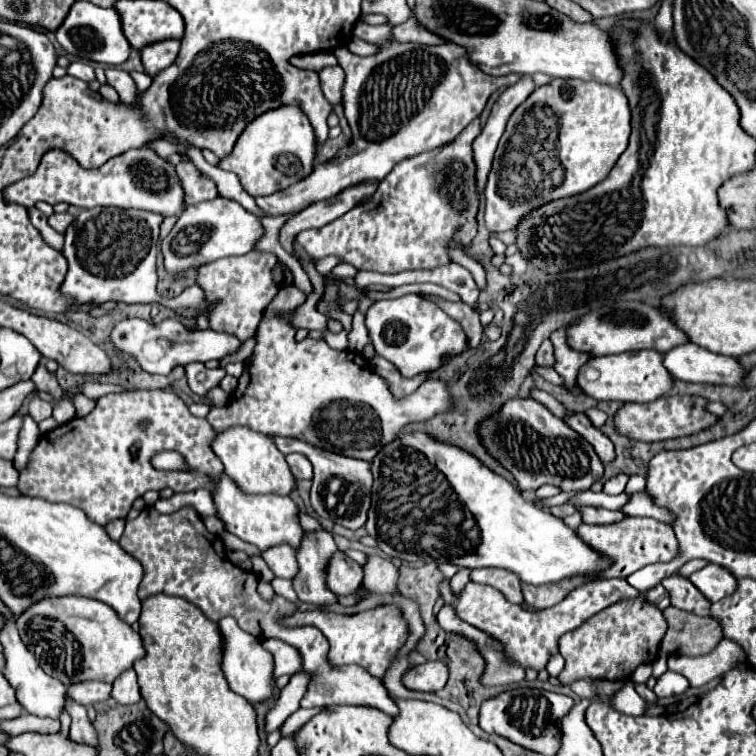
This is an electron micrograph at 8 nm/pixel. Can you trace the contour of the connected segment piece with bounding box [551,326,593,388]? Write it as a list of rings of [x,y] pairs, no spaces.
[[[567,326],[555,330],[555,334],[551,334],[551,342],[555,346],[555,372],[563,378],[563,384],[567,388],[577,388],[577,374],[579,368],[583,364],[587,364],[593,354],[583,354],[579,350],[573,350],[571,346],[567,346]]]

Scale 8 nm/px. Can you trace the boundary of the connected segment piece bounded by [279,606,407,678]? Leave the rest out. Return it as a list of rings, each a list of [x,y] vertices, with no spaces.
[[[379,606],[379,608],[361,612],[355,616],[341,616],[335,612],[327,612],[323,608],[311,610],[311,612],[297,610],[297,614],[283,614],[279,618],[279,622],[283,626],[315,626],[315,628],[319,628],[331,644],[329,660],[333,666],[359,664],[377,678],[383,678],[385,670],[391,664],[393,654],[401,648],[401,644],[407,638],[407,622],[401,618],[401,612],[395,606]]]

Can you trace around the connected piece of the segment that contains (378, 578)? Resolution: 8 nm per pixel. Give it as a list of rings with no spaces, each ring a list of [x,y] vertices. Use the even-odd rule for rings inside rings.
[[[369,556],[365,566],[365,588],[371,594],[397,594],[399,568],[381,556]]]

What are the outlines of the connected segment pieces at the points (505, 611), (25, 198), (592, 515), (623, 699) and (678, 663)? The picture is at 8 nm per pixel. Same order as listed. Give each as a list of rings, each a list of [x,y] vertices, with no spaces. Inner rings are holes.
[[[445,578],[439,584],[441,598],[445,606],[453,606],[457,616],[465,620],[467,624],[483,630],[503,646],[503,654],[509,660],[509,664],[521,666],[521,668],[533,668],[533,670],[545,670],[551,656],[559,654],[559,638],[581,626],[587,618],[593,614],[605,610],[607,606],[619,602],[619,600],[635,600],[639,598],[639,590],[631,588],[626,579],[613,578],[601,579],[597,582],[587,582],[579,588],[575,588],[567,598],[563,598],[559,604],[545,608],[545,610],[527,610],[519,604],[511,604],[497,588],[487,584],[469,582],[459,594],[451,590],[451,580]]]
[[[141,146],[135,150],[127,150],[111,160],[107,160],[97,170],[81,168],[71,154],[65,150],[49,150],[43,154],[43,160],[35,174],[23,178],[19,182],[9,184],[3,190],[3,198],[13,204],[21,204],[25,208],[35,206],[35,202],[45,200],[49,204],[69,202],[81,208],[95,206],[117,206],[117,208],[137,208],[147,212],[157,212],[163,216],[177,216],[185,206],[185,190],[179,186],[179,176],[175,166],[161,158],[153,148]]]
[[[577,506],[583,514],[583,522],[587,524],[615,524],[627,518],[623,512],[613,512],[607,508],[593,508],[593,506]]]
[[[625,682],[625,686],[611,699],[614,709],[631,716],[645,712],[645,700],[635,692],[635,682]]]
[[[721,640],[719,646],[705,656],[671,656],[669,670],[683,674],[691,686],[707,684],[709,680],[723,676],[727,670],[745,662],[745,650],[735,640]]]

